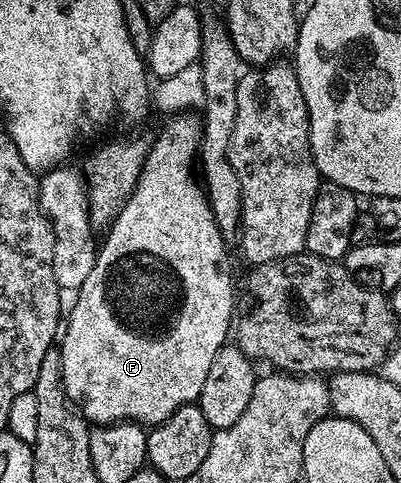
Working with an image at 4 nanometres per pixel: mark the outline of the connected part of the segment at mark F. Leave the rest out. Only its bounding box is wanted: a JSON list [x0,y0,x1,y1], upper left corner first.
[60,113,234,425]

